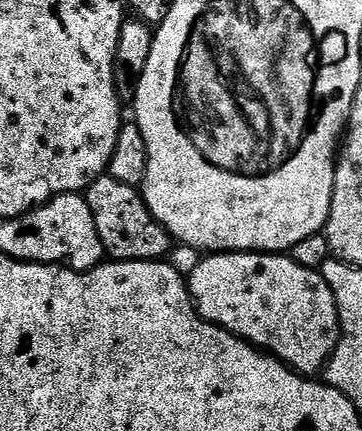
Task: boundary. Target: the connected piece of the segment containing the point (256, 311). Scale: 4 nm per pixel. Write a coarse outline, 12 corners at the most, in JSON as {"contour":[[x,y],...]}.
{"contour":[[212,253],[201,319],[305,377],[340,340],[334,293],[284,253]]}

